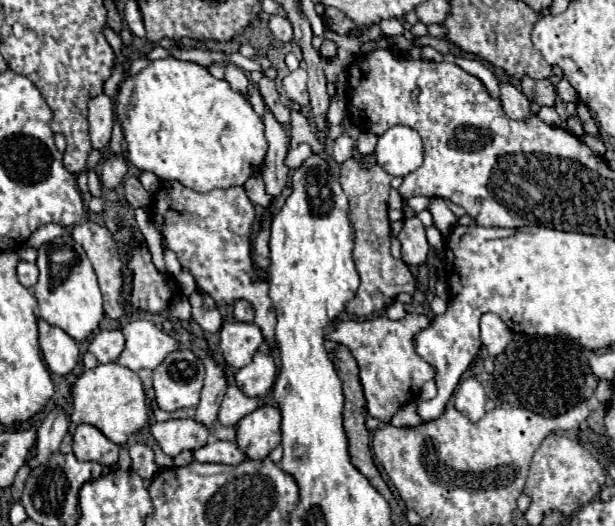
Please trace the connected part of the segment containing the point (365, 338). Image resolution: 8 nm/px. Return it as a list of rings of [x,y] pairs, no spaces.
[[[406,315],[402,321],[390,321],[388,317],[374,317],[362,321],[338,321],[336,331],[326,335],[326,340],[342,343],[352,351],[360,367],[360,381],[368,401],[368,415],[380,421],[390,417],[410,401],[418,399],[422,385],[434,379],[436,371],[416,353],[416,333],[426,329],[432,321],[426,315]]]

